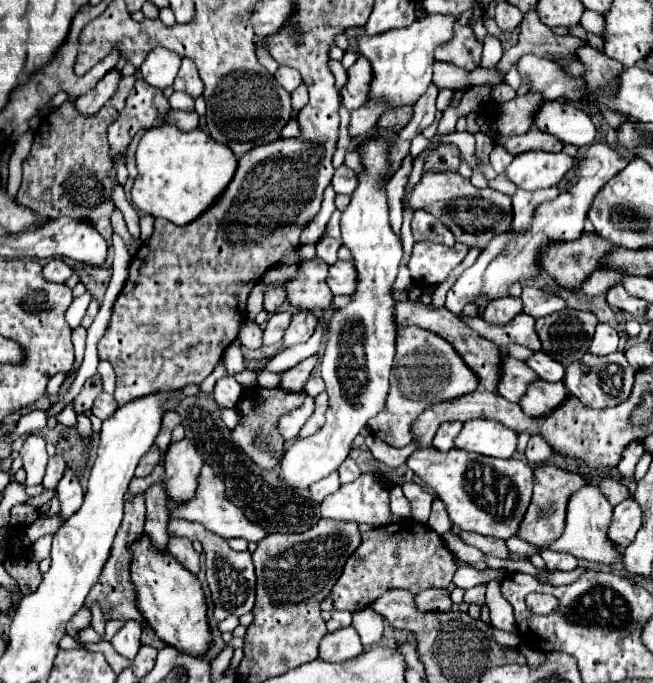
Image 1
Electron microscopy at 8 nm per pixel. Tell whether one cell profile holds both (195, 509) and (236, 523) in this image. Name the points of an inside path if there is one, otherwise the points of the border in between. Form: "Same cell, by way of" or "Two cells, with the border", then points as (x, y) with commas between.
Same cell, by way of (219, 525)

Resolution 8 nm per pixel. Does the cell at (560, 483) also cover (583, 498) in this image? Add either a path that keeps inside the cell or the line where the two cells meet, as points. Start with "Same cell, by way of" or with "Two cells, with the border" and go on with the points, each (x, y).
Two cells, with the border (558, 540), (565, 529), (569, 496), (578, 491), (579, 488), (582, 488), (588, 480)

